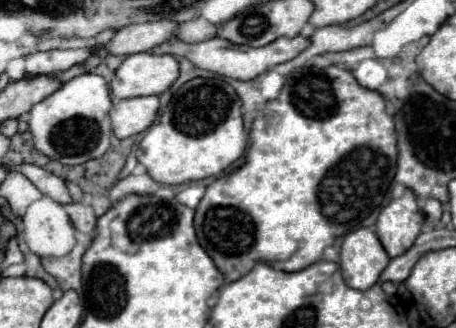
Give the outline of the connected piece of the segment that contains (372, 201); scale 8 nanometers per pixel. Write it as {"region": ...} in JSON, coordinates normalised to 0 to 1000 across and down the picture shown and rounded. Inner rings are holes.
{"region":[[[719,198],[719,204],[675,204],[675,210],[649,210],[632,241],[627,259],[618,265],[614,290],[601,308],[588,308],[561,351],[553,399],[548,399],[548,454],[539,466],[539,491],[535,503],[526,503],[522,515],[513,515],[500,534],[478,540],[465,564],[452,570],[452,595],[443,601],[443,613],[430,631],[430,662],[425,662],[425,692],[430,692],[430,716],[439,747],[452,759],[452,771],[461,771],[465,796],[478,808],[482,832],[491,838],[491,851],[518,857],[522,845],[539,838],[566,796],[588,802],[610,814],[614,826],[658,826],[684,802],[693,802],[706,784],[706,765],[724,747],[732,747],[732,735],[746,716],[759,716],[776,698],[785,698],[794,686],[798,668],[811,662],[816,643],[825,643],[864,546],[868,527],[868,485],[873,485],[873,454],[868,454],[868,393],[864,393],[864,363],[860,351],[846,338],[846,314],[842,296],[829,277],[803,271],[794,259],[785,259],[781,235],[772,229],[768,210],[750,210],[741,198]]]}

